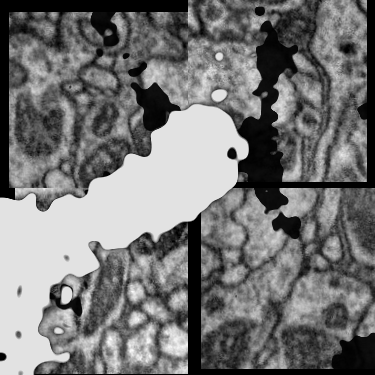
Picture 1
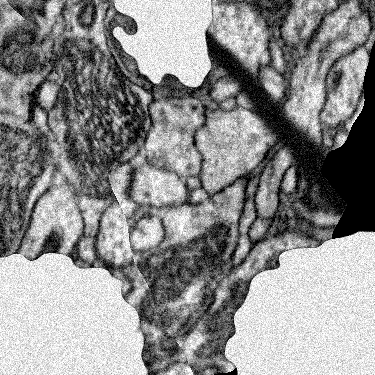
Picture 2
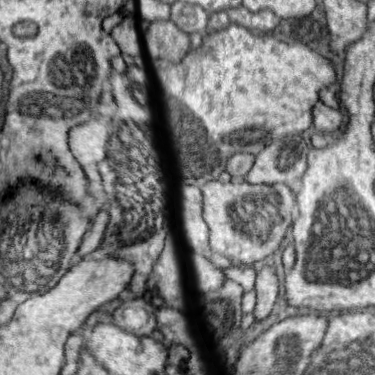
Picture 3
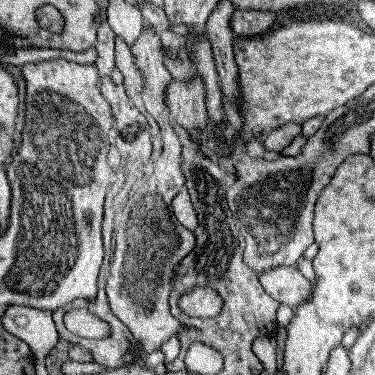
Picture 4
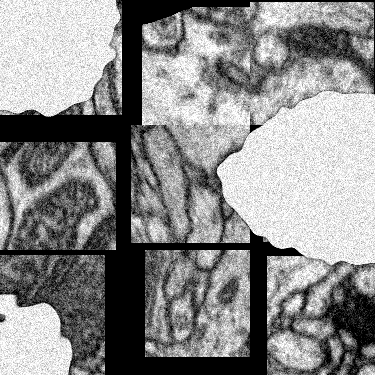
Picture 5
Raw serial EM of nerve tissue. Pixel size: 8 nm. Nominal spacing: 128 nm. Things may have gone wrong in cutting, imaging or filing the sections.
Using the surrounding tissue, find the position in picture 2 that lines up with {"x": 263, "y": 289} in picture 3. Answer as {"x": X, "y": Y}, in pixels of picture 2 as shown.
{"x": 256, "y": 216}

